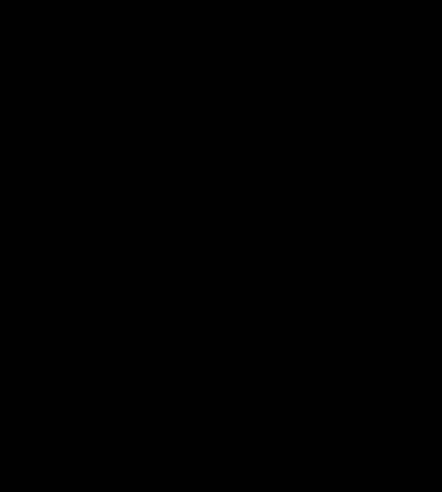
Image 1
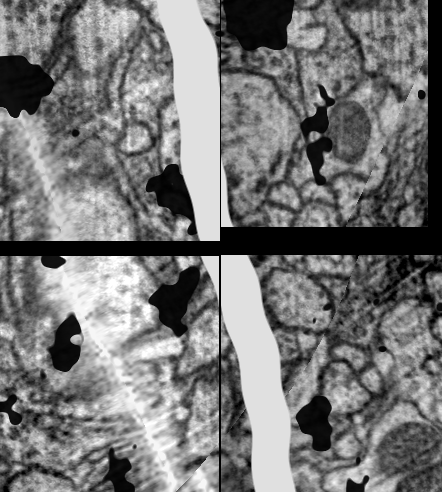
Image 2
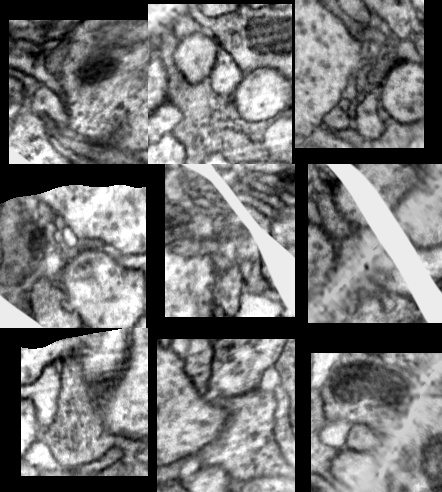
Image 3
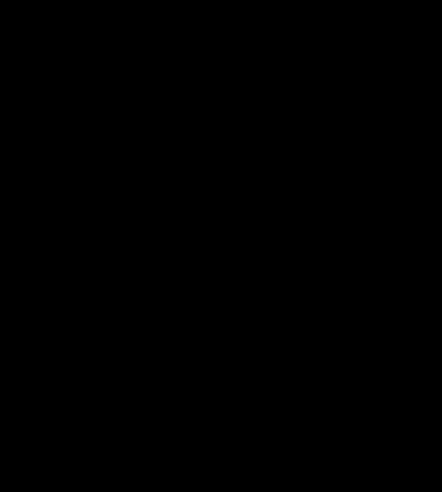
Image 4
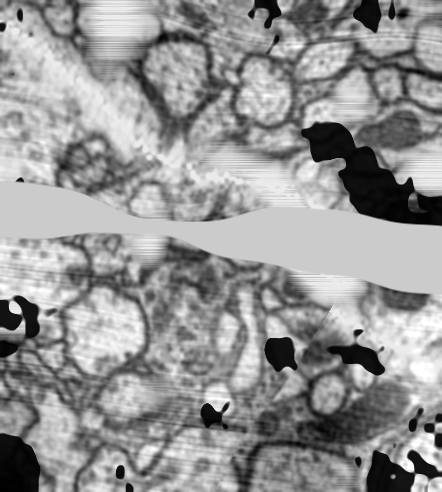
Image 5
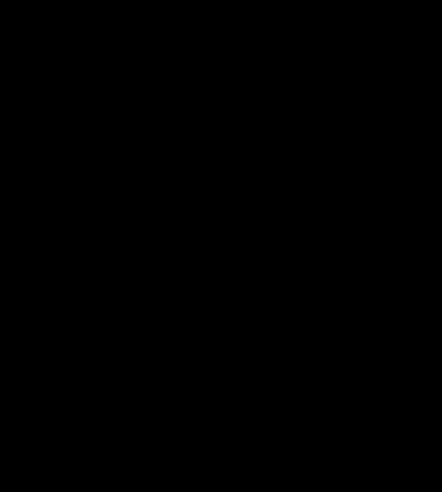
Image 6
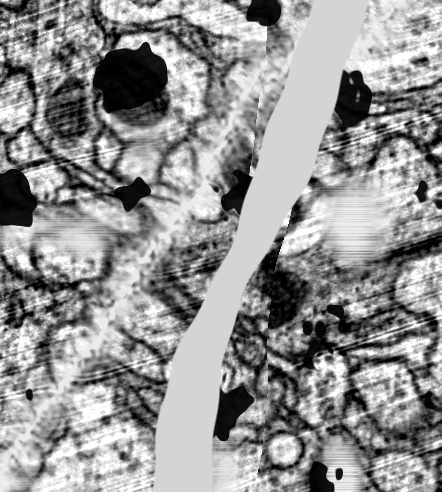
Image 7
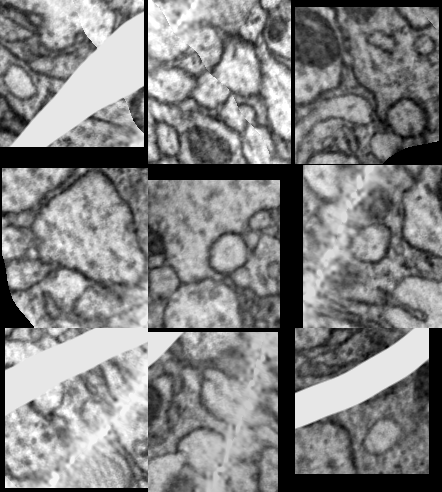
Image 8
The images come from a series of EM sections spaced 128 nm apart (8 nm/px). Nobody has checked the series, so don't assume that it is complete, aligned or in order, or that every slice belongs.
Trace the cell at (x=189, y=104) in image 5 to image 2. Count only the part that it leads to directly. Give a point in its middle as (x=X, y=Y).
(x=343, y=396)

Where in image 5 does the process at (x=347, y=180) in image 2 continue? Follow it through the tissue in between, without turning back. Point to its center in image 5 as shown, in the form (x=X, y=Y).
(x=435, y=93)

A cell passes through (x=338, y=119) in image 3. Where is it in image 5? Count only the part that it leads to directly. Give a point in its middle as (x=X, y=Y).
(x=61, y=12)

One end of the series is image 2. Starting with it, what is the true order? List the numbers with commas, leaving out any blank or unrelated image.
2, 3, 7, 8, 5

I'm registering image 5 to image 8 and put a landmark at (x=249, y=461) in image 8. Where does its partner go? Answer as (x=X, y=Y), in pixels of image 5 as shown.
(x=329, y=193)

